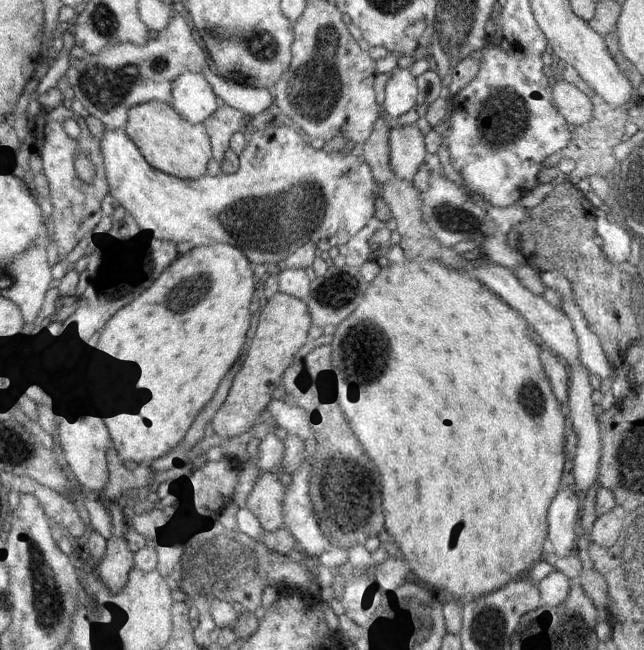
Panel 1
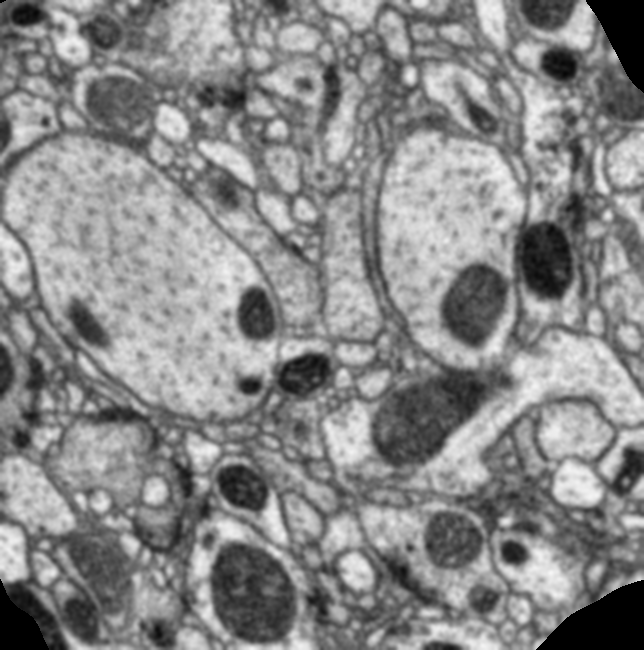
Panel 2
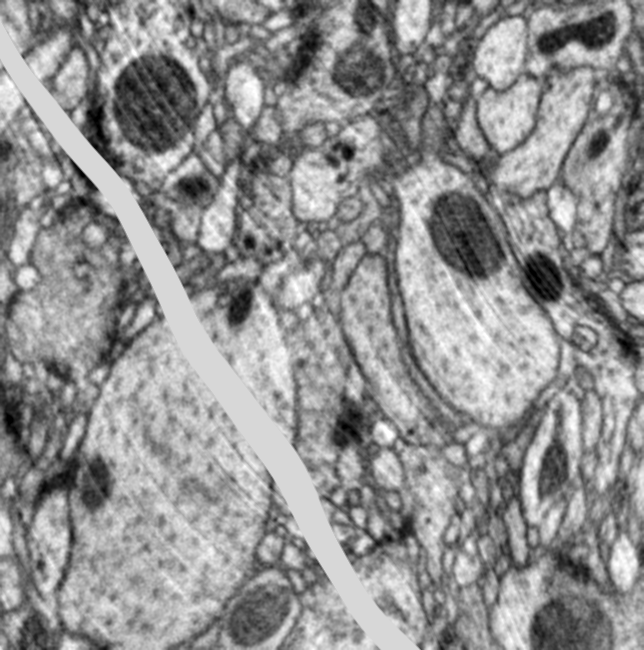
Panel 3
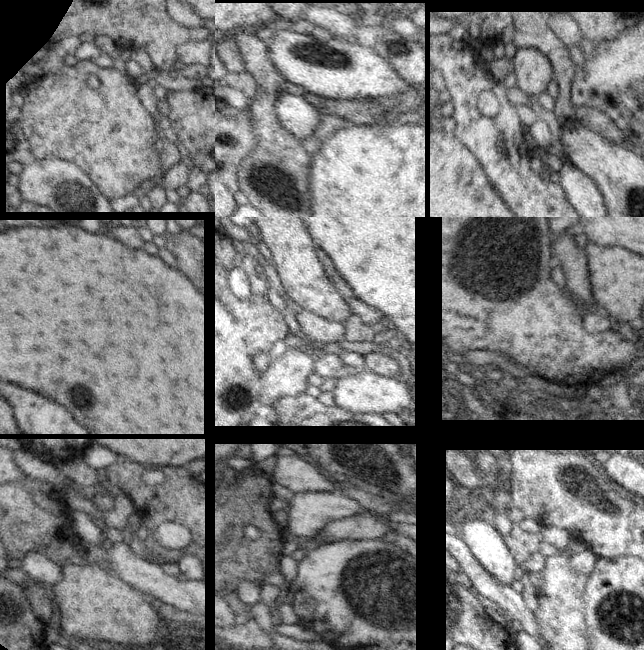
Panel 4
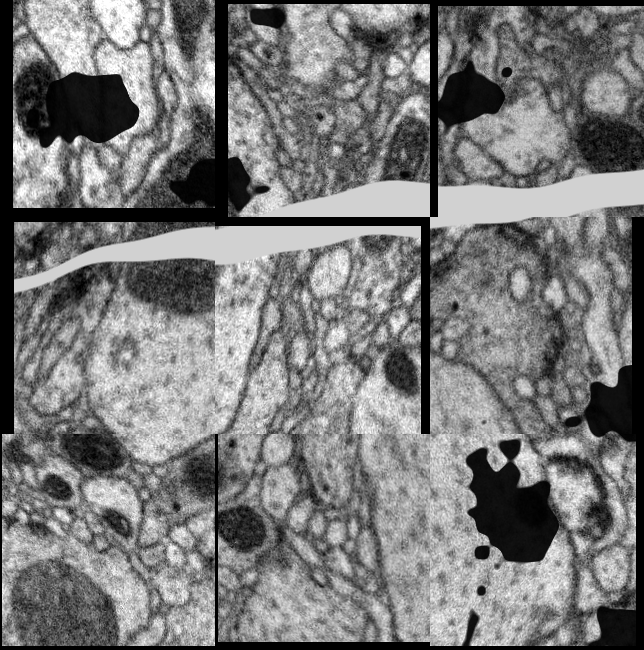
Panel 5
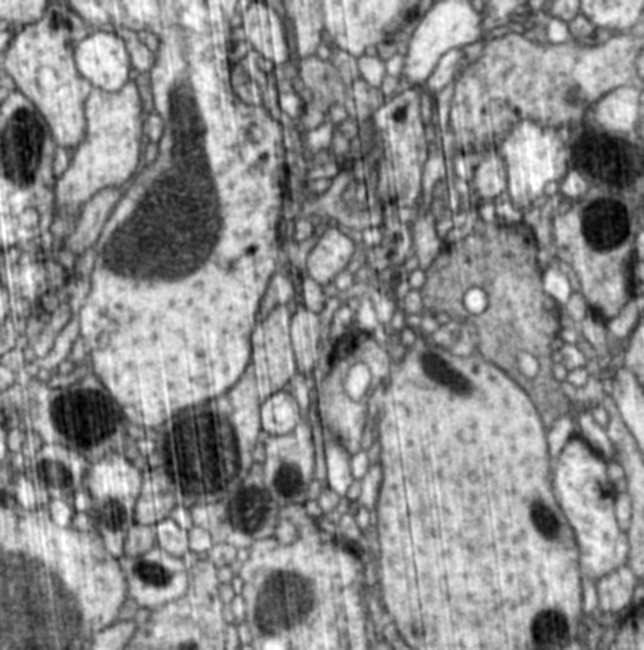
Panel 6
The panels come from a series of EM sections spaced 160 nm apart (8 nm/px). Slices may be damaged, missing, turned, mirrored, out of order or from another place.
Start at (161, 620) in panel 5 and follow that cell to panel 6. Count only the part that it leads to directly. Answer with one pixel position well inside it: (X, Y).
(105, 648)

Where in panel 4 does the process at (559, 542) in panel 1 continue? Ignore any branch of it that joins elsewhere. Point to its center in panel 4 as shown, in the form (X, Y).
(43, 426)

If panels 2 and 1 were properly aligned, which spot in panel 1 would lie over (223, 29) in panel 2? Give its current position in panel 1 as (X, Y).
(254, 639)

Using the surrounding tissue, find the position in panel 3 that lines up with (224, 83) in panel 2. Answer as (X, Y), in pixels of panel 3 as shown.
(385, 562)

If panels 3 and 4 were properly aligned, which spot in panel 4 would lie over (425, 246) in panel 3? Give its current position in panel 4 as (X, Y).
(407, 283)

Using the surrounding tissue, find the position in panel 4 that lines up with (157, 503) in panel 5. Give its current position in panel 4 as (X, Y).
(286, 100)

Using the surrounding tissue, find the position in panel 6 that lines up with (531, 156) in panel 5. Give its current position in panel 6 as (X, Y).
(530, 173)

